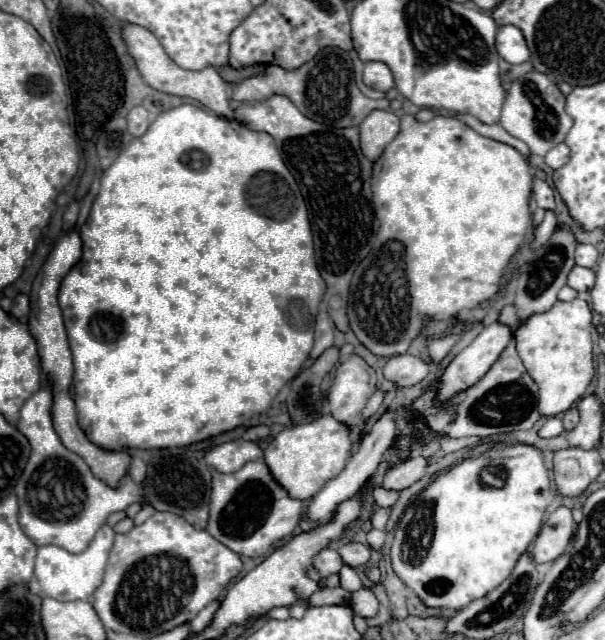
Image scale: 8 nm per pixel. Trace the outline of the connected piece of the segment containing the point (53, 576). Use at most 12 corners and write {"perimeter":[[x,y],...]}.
{"perimeter":[[114,531],[84,553],[38,547],[34,577],[46,597],[86,601],[102,583]]}

